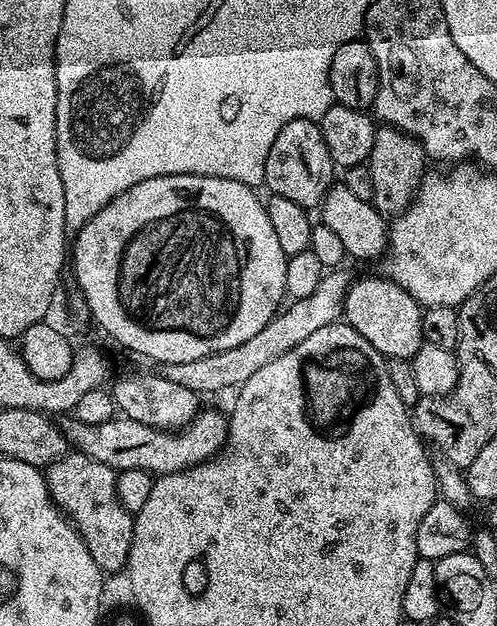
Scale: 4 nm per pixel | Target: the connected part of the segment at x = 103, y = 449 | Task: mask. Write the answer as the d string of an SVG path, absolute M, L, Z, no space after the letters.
M199 411L192 423L177 430L149 428L144 422L115 418L108 422L85 424L73 418L63 419L60 427L65 434L71 449L83 452L96 462L104 462L104 466L118 472L142 468L145 472L163 476L173 472L183 472L211 460L226 445L226 435L230 430L230 422L225 411Z

